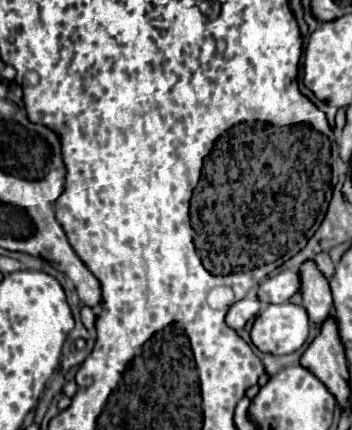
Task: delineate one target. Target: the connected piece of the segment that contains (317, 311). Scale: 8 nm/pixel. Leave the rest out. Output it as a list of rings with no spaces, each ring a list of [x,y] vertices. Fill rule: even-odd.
[[[313,261],[303,263],[301,267],[301,293],[303,293],[303,307],[307,309],[309,321],[321,329],[323,323],[331,317],[331,307],[333,307],[333,299],[331,299],[331,289],[327,279],[319,273],[319,269],[315,267]]]

